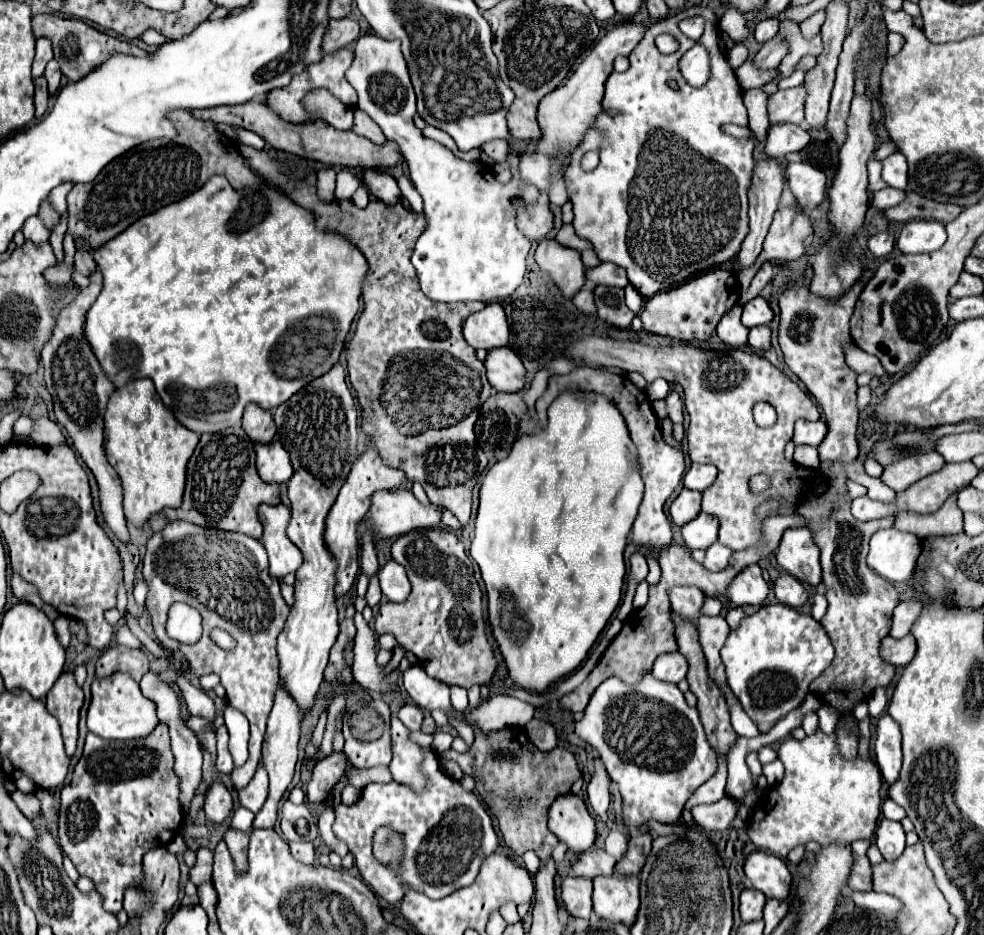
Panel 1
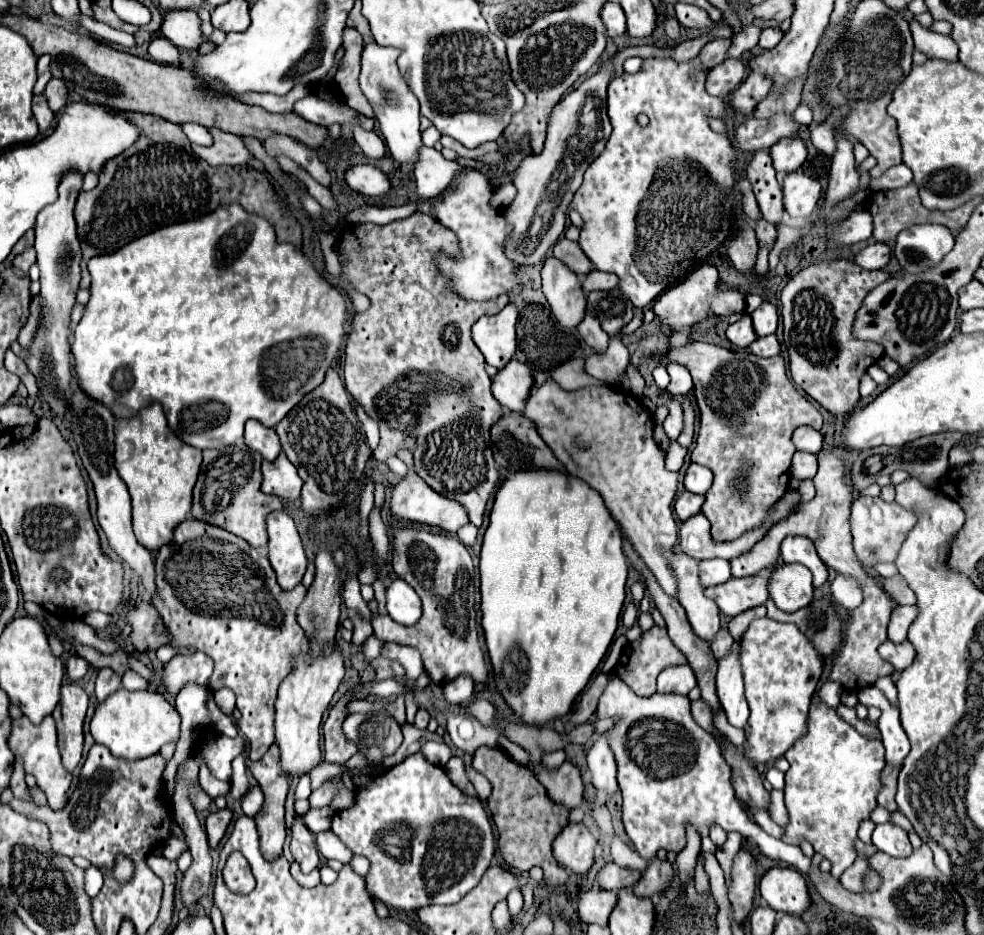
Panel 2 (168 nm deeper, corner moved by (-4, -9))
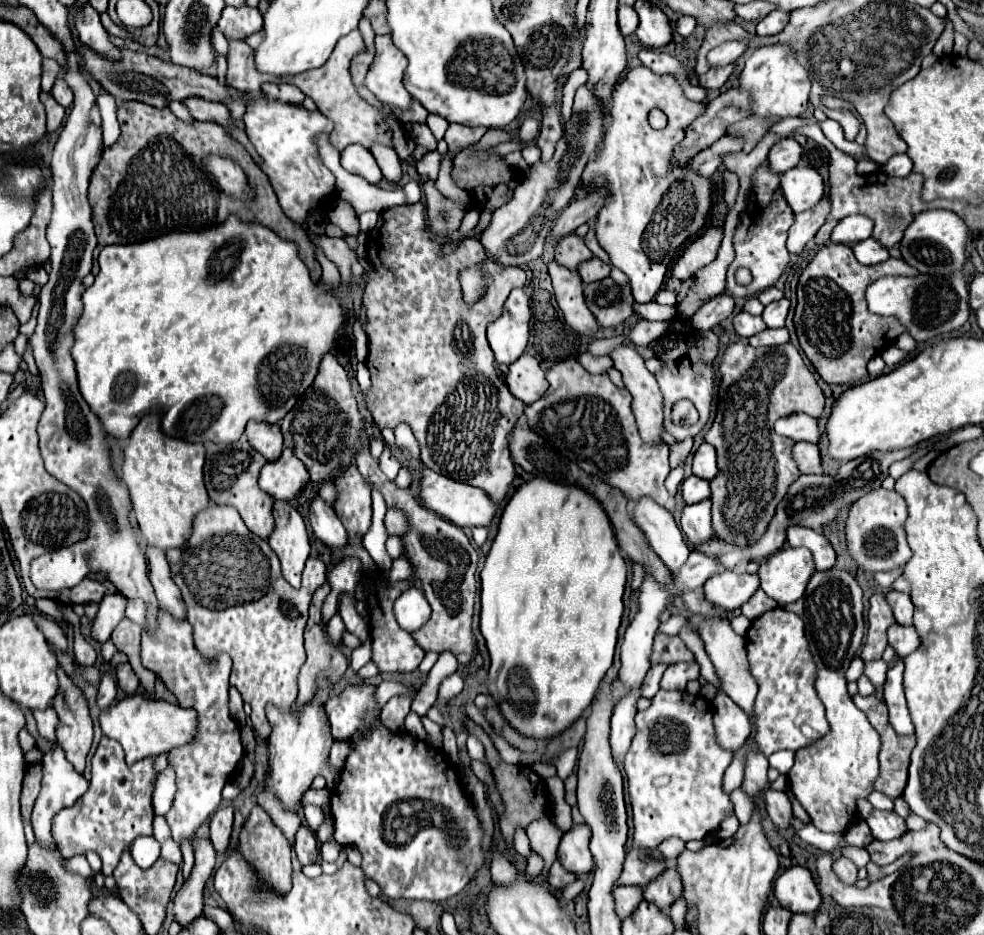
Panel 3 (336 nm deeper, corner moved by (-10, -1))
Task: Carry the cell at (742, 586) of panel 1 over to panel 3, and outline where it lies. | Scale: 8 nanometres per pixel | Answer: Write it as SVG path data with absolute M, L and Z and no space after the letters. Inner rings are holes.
M724 570L714 574L704 584L704 596L714 606L720 606L724 610L738 610L758 588L760 582L756 574L738 574L734 570Z

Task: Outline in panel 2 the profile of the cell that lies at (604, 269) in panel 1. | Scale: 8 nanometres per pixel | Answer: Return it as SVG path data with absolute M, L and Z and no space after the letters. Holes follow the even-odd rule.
M592 270L590 274L586 274L582 278L582 288L586 294L592 290L612 290L612 288L618 288L618 278L616 278L616 274Z

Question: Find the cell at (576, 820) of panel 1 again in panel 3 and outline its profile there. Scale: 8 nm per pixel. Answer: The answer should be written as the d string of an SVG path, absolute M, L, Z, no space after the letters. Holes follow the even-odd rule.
M586 824L572 826L558 846L558 862L572 874L582 876L594 868L594 858L588 848L590 842L590 828Z

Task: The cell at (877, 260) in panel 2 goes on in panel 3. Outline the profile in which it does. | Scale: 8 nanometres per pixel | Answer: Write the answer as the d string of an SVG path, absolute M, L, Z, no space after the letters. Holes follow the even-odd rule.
M874 238L854 244L852 252L860 264L880 264L880 262L888 260L888 256L890 256L888 250L880 242L876 242Z

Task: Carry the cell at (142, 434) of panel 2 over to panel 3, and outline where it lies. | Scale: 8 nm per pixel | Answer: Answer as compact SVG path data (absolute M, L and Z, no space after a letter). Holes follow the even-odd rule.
M146 414L142 422L134 428L130 438L124 444L124 464L122 464L122 480L130 488L134 514L140 526L140 532L144 534L146 542L160 550L180 548L188 542L192 536L192 520L198 512L206 510L210 504L210 496L204 486L204 446L202 444L190 444L180 442L176 438L166 438L160 430L160 422L156 414Z

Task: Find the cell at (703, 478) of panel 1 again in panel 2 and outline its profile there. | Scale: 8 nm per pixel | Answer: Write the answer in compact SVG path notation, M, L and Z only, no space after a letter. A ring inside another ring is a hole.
M690 464L686 478L684 478L684 486L688 492L692 494L706 494L706 490L712 486L712 472L700 464Z

